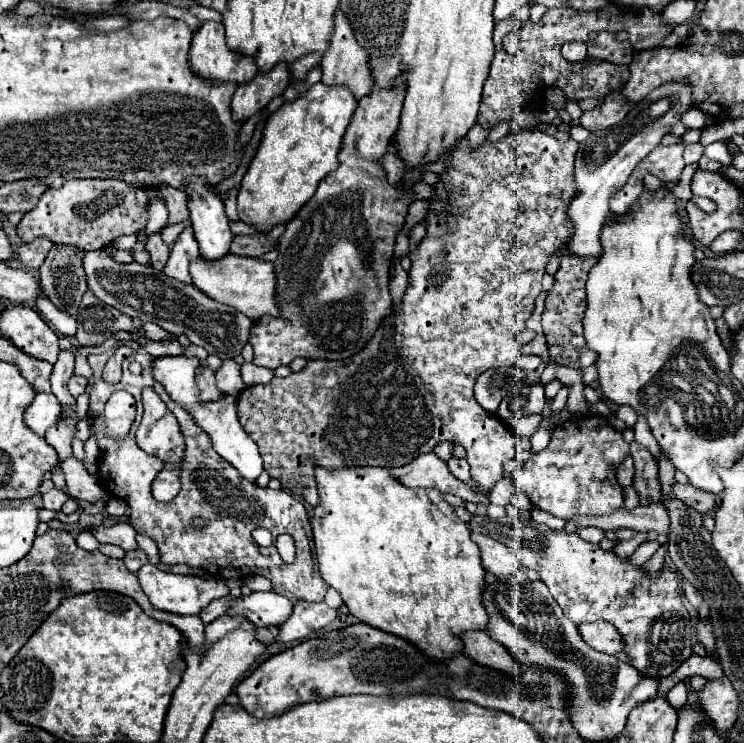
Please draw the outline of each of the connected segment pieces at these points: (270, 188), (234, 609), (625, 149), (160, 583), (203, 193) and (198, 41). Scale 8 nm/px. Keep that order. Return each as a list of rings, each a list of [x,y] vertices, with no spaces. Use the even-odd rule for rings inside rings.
[[[320,81],[268,117],[260,147],[238,193],[238,215],[244,223],[254,223],[260,231],[270,231],[276,223],[286,223],[296,215],[316,193],[322,177],[338,169],[340,143],[356,105],[358,99],[346,85],[324,85]]]
[[[268,591],[268,593],[250,593],[248,597],[240,597],[228,609],[228,613],[238,613],[238,609],[242,609],[242,613],[246,613],[246,617],[250,617],[250,621],[254,621],[256,627],[268,627],[268,625],[280,627],[290,617],[292,603],[284,595]]]
[[[670,81],[656,87],[650,95],[646,95],[640,103],[636,103],[630,113],[624,117],[620,125],[612,129],[590,133],[586,141],[580,143],[574,163],[576,177],[576,193],[572,203],[568,205],[568,221],[572,223],[574,233],[566,241],[566,249],[570,255],[580,259],[598,257],[602,253],[600,245],[600,229],[610,211],[610,197],[614,191],[620,191],[636,165],[660,145],[660,139],[672,131],[672,127],[680,121],[680,117],[692,107],[690,85],[686,81]]]
[[[146,563],[138,571],[138,579],[140,579],[142,591],[146,591],[148,599],[152,601],[152,605],[156,609],[178,613],[178,615],[198,615],[200,609],[206,607],[210,601],[220,599],[220,597],[230,593],[222,579],[202,579],[196,575],[176,575],[170,571],[162,571],[152,563]]]
[[[194,179],[194,185],[188,185],[186,193],[190,195],[190,221],[202,259],[218,261],[226,257],[234,235],[230,233],[224,203],[216,193],[212,193],[212,187],[208,187],[206,181]]]
[[[204,21],[194,33],[194,45],[190,47],[190,63],[202,77],[214,77],[214,81],[242,83],[246,77],[258,73],[256,61],[250,55],[232,51],[224,41],[224,25],[220,21]]]

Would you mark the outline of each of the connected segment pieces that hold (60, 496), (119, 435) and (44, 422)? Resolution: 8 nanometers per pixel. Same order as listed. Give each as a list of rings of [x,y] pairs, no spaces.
[[[54,487],[42,495],[42,505],[44,505],[44,509],[56,509],[58,511],[66,499],[68,499],[68,495]]]
[[[116,391],[104,409],[104,421],[106,421],[106,435],[120,441],[128,435],[132,423],[136,417],[136,405],[134,397],[126,391]]]
[[[36,393],[32,405],[24,413],[24,421],[36,435],[44,437],[46,431],[58,423],[60,413],[62,405],[54,393]]]

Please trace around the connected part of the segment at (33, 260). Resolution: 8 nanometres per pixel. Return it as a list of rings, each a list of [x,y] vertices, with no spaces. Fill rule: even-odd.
[[[38,237],[30,243],[22,243],[22,245],[14,245],[14,257],[26,265],[26,267],[32,267],[32,269],[38,269],[42,267],[44,259],[46,259],[46,253],[50,251],[52,247],[52,241],[46,239],[46,237]]]

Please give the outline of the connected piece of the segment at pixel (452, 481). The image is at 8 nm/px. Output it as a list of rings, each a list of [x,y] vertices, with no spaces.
[[[426,453],[416,457],[414,461],[410,461],[404,467],[392,469],[394,477],[398,477],[406,487],[434,487],[442,493],[452,493],[464,501],[472,501],[472,503],[484,503],[488,505],[488,497],[486,495],[478,495],[474,493],[464,481],[456,479],[450,469],[448,463],[444,459],[440,459],[436,453]]]

